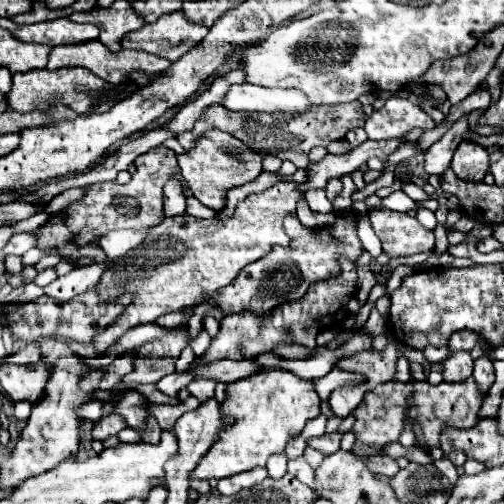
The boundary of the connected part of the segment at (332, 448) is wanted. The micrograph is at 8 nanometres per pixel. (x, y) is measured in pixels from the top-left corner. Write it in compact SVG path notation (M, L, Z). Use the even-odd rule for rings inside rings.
M331 433L331 435L323 435L323 437L315 437L309 441L309 445L317 451L321 451L323 455L333 455L335 451L339 451L339 441L341 441L341 433Z

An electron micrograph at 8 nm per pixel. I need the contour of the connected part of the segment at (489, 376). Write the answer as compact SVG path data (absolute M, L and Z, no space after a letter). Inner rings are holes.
M479 357L475 359L475 369L473 369L473 379L479 387L479 393L487 395L489 393L489 387L493 385L495 381L495 375L493 375L493 363L489 357Z

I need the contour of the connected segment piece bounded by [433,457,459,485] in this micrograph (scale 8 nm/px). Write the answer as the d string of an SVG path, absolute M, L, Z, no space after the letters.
M443 457L443 459L439 459L439 461L433 461L433 465L451 481L451 485L455 485L455 481L457 481L457 469L455 469L455 465L447 459L447 457Z

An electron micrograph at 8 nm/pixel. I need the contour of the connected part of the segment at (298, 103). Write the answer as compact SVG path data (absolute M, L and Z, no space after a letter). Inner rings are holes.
M233 85L221 101L229 111L263 111L263 113L305 113L309 109L307 97L297 89L269 89L259 85Z

